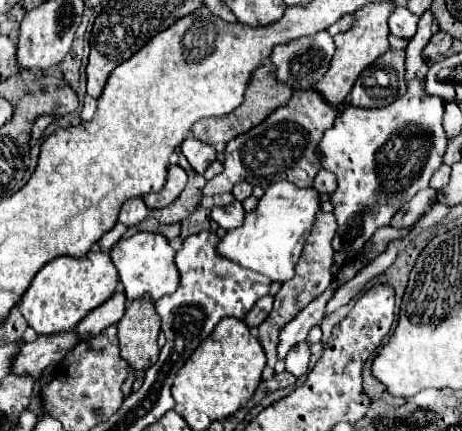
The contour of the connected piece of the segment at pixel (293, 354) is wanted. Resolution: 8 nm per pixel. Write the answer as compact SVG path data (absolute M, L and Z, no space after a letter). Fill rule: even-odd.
M303 341L303 343L297 343L285 357L285 369L289 373L293 373L295 377L301 377L307 373L307 367L309 367L309 345Z

